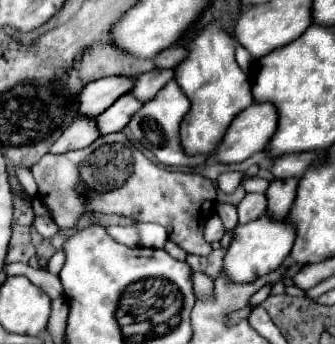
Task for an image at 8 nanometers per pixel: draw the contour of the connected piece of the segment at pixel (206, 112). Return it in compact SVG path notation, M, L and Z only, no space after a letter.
M207 24L187 44L187 56L173 72L179 88L191 102L191 110L181 120L181 144L185 152L211 154L231 120L253 104L251 82L235 62L235 40L217 24Z

